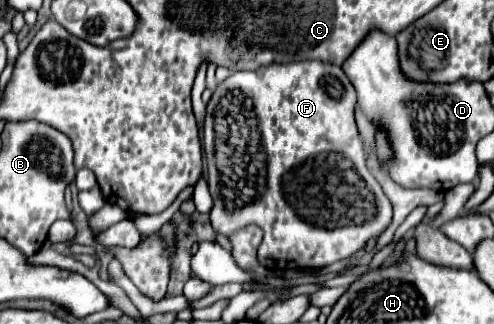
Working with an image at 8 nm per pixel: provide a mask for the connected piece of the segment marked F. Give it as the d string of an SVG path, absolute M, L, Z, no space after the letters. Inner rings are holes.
M304 60L304 62L290 62L290 64L268 64L262 66L256 72L250 70L242 70L242 72L234 72L230 78L224 80L224 90L222 92L230 92L232 88L242 90L248 98L252 98L254 102L254 112L258 116L258 128L260 128L260 136L262 136L262 146L264 146L264 154L266 154L266 164L234 164L232 156L228 154L212 154L208 156L208 186L210 186L210 194L214 198L214 208L210 212L210 222L212 228L216 232L222 232L224 236L232 234L232 230L238 230L242 224L256 224L262 228L264 232L264 240L258 248L258 258L260 264L264 264L266 268L296 268L296 270L308 270L308 268L322 268L328 266L332 262L350 258L352 254L356 254L358 250L362 250L370 238L378 238L392 222L392 204L386 198L384 190L380 188L380 184L376 182L376 178L368 172L366 168L366 154L364 154L364 146L356 128L356 120L354 120L354 108L356 108L356 92L354 86L350 84L348 76L344 74L344 70L340 66L334 64L326 64L320 60Z

